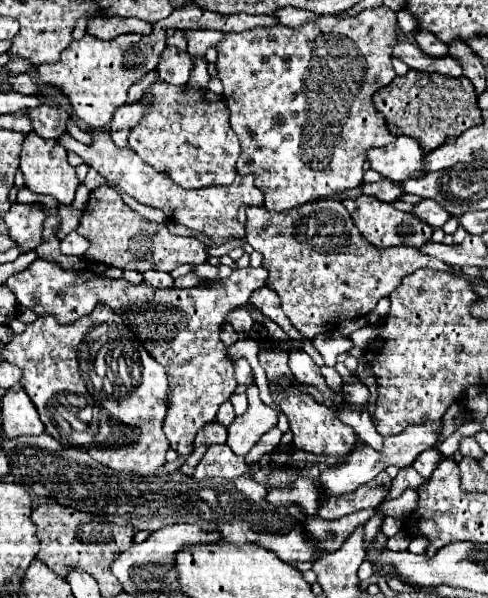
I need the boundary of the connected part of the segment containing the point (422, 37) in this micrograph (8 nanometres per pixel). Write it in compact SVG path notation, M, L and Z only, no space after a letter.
M418 30L414 34L414 40L432 58L442 58L448 54L448 46L444 42L438 42L438 38L434 38L434 34L430 34L428 30Z

